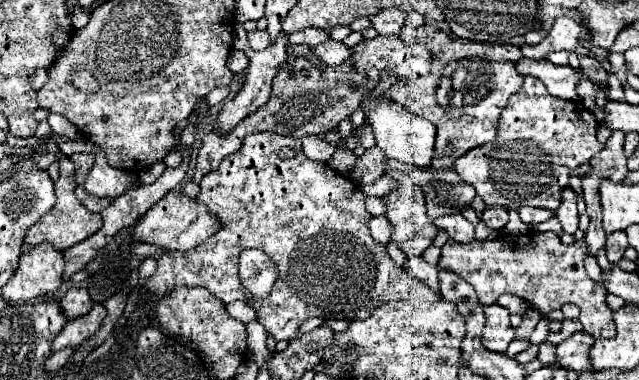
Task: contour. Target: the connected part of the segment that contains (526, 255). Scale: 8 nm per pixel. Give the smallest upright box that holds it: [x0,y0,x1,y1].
[438,232,614,338]

